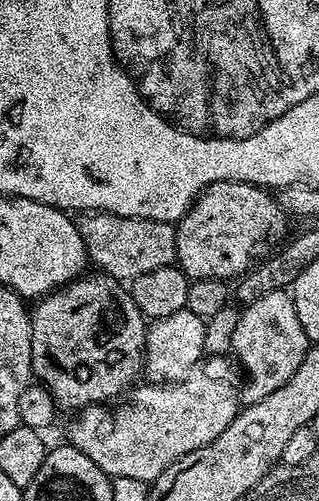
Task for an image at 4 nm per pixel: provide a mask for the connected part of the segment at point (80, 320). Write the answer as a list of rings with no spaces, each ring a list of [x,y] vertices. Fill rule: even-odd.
[[[102,271],[94,275],[96,277],[84,275],[62,289],[48,293],[36,304],[39,305],[36,309],[30,310],[31,371],[34,380],[49,394],[50,400],[52,397],[63,409],[82,411],[89,405],[114,402],[114,397],[122,398],[144,372],[143,348],[147,342],[148,318],[139,310],[130,292],[115,278],[108,277]],[[107,324],[111,324],[111,333],[103,333]]]

